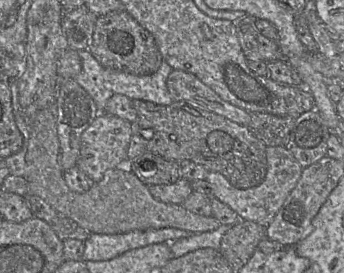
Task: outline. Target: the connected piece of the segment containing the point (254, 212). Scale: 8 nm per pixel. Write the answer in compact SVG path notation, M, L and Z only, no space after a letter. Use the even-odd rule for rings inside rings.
M267 146L265 155L267 160L265 178L252 188L236 188L218 172L208 172L205 180L212 187L212 196L233 209L239 215L240 220L253 221L267 226L297 185L303 168L293 154L284 146Z

